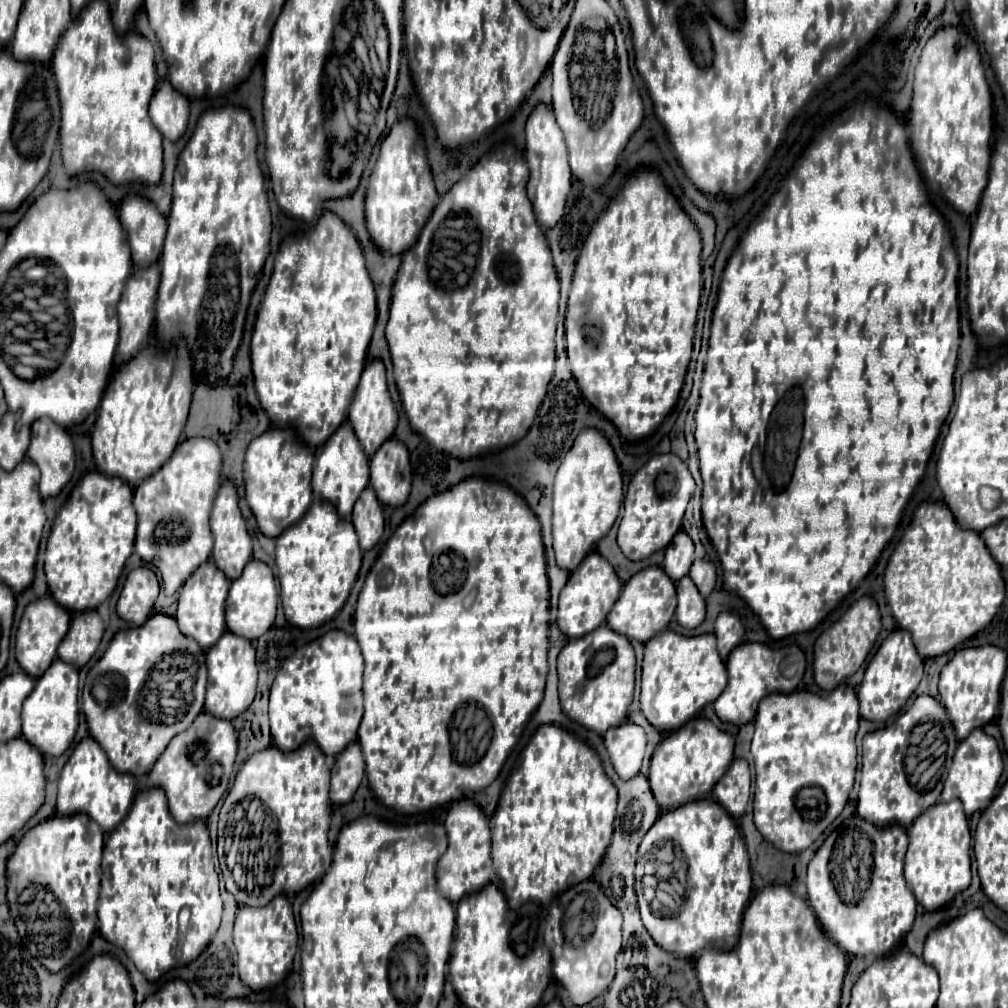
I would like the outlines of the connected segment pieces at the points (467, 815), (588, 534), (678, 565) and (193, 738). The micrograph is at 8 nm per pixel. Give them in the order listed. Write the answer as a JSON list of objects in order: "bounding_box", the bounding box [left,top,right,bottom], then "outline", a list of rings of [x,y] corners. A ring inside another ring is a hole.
[{"bounding_box":[438,799,494,903],"outline":[[[458,799],[458,803],[450,805],[444,827],[448,833],[448,851],[438,861],[438,889],[452,903],[458,903],[464,895],[486,887],[494,877],[494,865],[490,859],[490,825],[484,811],[472,799]]]},{"bounding_box":[552,427,622,571],"outline":[[[582,427],[554,479],[552,535],[556,561],[566,571],[574,571],[580,561],[594,551],[594,545],[610,531],[622,501],[622,471],[606,435],[596,427]]]},{"bounding_box":[664,531,694,581],"outline":[[[678,531],[678,535],[674,535],[674,543],[666,547],[664,571],[672,581],[678,581],[680,577],[688,575],[692,561],[694,561],[694,543],[686,531]]]},{"bounding_box":[148,711,236,823],"outline":[[[202,711],[198,719],[194,719],[194,723],[186,731],[182,731],[182,735],[176,735],[168,743],[166,751],[158,757],[158,763],[154,763],[150,771],[148,787],[162,787],[166,791],[170,813],[178,823],[206,819],[214,805],[224,795],[224,791],[228,789],[234,759],[236,759],[236,733],[232,723],[214,717],[208,711]],[[212,763],[220,763],[224,767],[224,775],[216,787],[204,781],[206,767],[210,767]]]}]

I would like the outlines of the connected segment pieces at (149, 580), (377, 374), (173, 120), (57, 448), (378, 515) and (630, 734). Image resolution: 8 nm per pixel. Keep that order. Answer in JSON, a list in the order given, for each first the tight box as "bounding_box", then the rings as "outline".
[{"bounding_box":[118,567,160,627],"outline":[[[148,567],[132,569],[126,577],[124,589],[118,599],[118,615],[130,621],[134,627],[142,625],[150,617],[158,593],[160,583],[152,569]]]},{"bounding_box":[348,359,398,457],"outline":[[[372,359],[366,363],[366,371],[362,371],[362,383],[358,383],[358,391],[354,393],[354,403],[350,405],[348,411],[348,419],[354,427],[356,437],[360,439],[364,451],[368,457],[372,457],[378,447],[394,435],[396,423],[398,423],[398,415],[388,391],[388,381],[386,381],[386,367],[380,359]]]},{"bounding_box":[150,79,190,141],"outline":[[[164,79],[150,101],[150,119],[166,139],[176,141],[186,131],[188,105],[190,103],[186,95],[174,91],[174,87],[170,87],[170,81]]]},{"bounding_box":[26,419,74,495],"outline":[[[52,419],[32,423],[32,439],[26,453],[40,467],[40,495],[58,495],[74,473],[74,445],[70,435]]]},{"bounding_box":[352,485,384,551],"outline":[[[370,485],[366,487],[366,491],[362,491],[358,503],[354,505],[352,523],[358,533],[362,551],[372,549],[382,537],[384,513],[382,513],[382,505],[378,503],[378,497],[374,495],[374,491],[370,491]]]},{"bounding_box":[604,719,646,779],"outline":[[[626,719],[622,727],[610,727],[604,735],[604,745],[622,779],[630,779],[640,771],[646,749],[646,733],[640,725]]]}]

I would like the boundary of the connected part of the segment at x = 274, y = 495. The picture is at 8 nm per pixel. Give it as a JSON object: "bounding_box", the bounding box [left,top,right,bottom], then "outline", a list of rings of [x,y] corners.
{"bounding_box":[244,427,314,537],"outline":[[[272,427],[270,431],[256,437],[246,451],[244,459],[244,483],[246,501],[258,519],[258,527],[264,535],[276,537],[286,527],[302,519],[312,503],[312,467],[314,453],[306,443],[290,431],[290,427]]]}

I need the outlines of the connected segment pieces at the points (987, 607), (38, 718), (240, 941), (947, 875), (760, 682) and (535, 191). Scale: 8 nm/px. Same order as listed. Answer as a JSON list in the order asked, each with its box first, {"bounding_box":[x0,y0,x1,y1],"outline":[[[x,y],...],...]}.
[{"bounding_box":[884,501,1006,659],"outline":[[[924,501],[914,511],[914,517],[898,541],[884,571],[884,591],[894,619],[902,629],[912,633],[914,645],[924,659],[948,653],[964,639],[986,628],[1006,595],[1000,567],[994,563],[990,551],[986,551],[986,543],[982,543],[980,533],[954,523],[950,507],[936,501]]]},{"bounding_box":[22,659,78,755],"outline":[[[54,659],[54,663],[44,671],[42,677],[36,679],[34,691],[26,697],[22,707],[22,737],[30,741],[40,753],[46,755],[62,755],[76,733],[78,727],[78,669],[62,659]]]},{"bounding_box":[234,895,298,991],"outline":[[[278,895],[266,907],[242,905],[234,923],[234,945],[238,953],[240,979],[254,991],[280,983],[292,967],[294,953],[298,947],[298,931],[292,913],[292,905],[286,895]]]},{"bounding_box":[904,799,970,911],"outline":[[[960,799],[950,803],[936,803],[930,811],[924,811],[908,829],[908,853],[904,861],[904,877],[918,903],[934,911],[954,899],[958,891],[970,885],[970,829],[968,817]]]},{"bounding_box":[714,643,806,725],"outline":[[[742,643],[742,647],[734,647],[730,659],[726,661],[728,667],[728,685],[714,701],[714,709],[722,721],[732,721],[736,725],[748,723],[754,719],[758,703],[768,693],[792,693],[806,667],[804,653],[798,645],[772,649],[764,643]]]},{"bounding_box":[526,103,572,227],"outline":[[[538,103],[526,123],[526,163],[530,169],[528,181],[528,197],[534,205],[534,213],[540,225],[554,227],[564,213],[566,195],[572,185],[572,173],[568,165],[568,151],[562,137],[562,131],[554,119],[554,111],[550,105]]]}]

